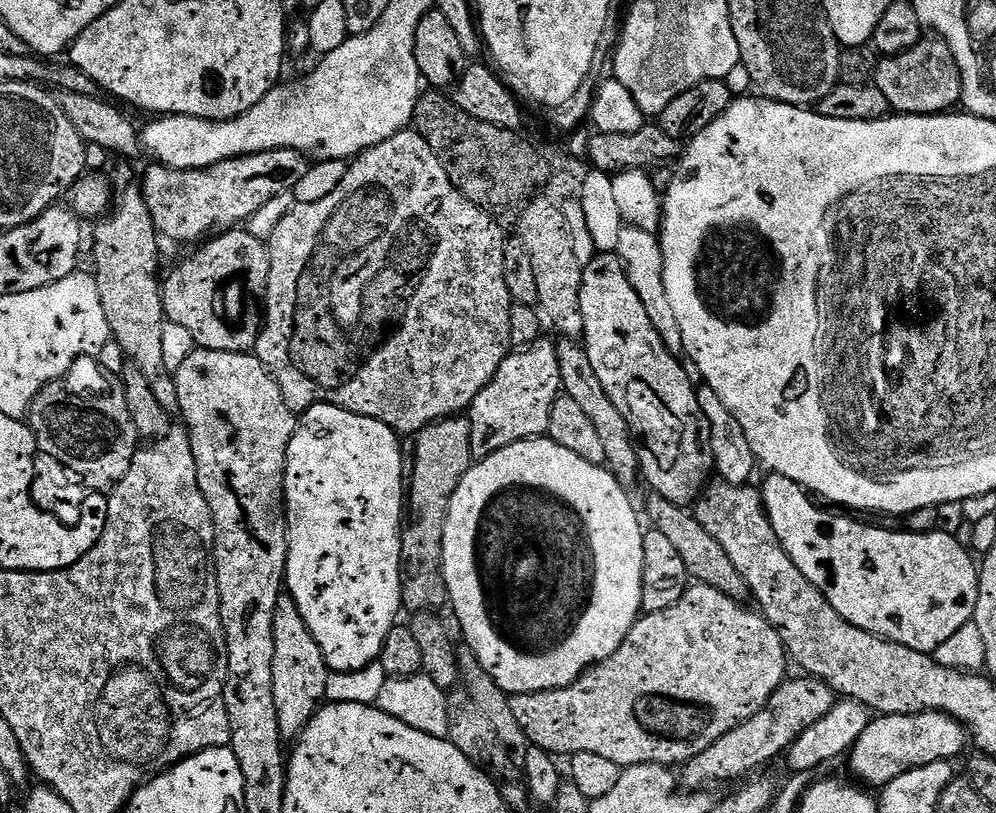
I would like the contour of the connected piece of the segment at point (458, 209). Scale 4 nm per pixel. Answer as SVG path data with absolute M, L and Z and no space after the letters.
M405 130L394 134L390 138L386 138L386 142L382 142L373 148L367 148L355 157L348 164L346 170L346 178L342 178L342 182L338 186L338 190L334 190L334 194L330 194L326 198L320 199L319 202L310 202L309 204L293 203L292 208L282 218L282 222L278 222L278 226L274 230L274 234L268 237L266 243L268 246L268 257L270 258L270 274L268 275L268 289L264 295L262 305L262 327L260 329L260 337L256 339L256 347L254 355L256 359L261 360L264 367L271 372L272 377L278 382L278 386L282 390L282 398L286 398L286 406L290 406L290 410L297 414L303 414L309 408L313 408L318 404L333 404L347 412L353 412L359 416L366 418L374 418L378 422L382 422L386 426L390 426L392 431L404 438L411 438L418 430L422 430L426 426L430 426L436 420L447 420L449 416L460 416L467 413L471 408L474 398L478 398L478 394L483 390L489 382L494 378L494 374L498 374L498 366L502 366L502 362L509 354L513 347L510 338L510 310L513 306L512 295L510 290L506 290L506 274L502 274L502 254L504 253L504 242L506 233L503 232L501 225L492 217L488 216L478 206L474 206L474 202L470 202L462 193L453 186L450 178L446 174L446 170L442 166L442 162L438 162L438 158L434 154L434 150L430 150L430 146L426 142L426 138L422 138L420 133L415 130Z

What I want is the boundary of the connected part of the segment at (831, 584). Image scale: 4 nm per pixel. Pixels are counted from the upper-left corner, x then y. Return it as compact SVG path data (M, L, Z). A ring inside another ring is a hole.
M775 474L769 477L762 487L762 503L774 526L774 534L778 534L778 542L782 542L794 566L818 586L826 602L830 602L846 622L881 636L883 640L929 654L935 653L936 648L962 630L962 626L973 623L978 606L980 573L977 561L972 561L973 553L965 545L964 549L957 537L939 531L891 532L888 528L871 528L848 516L823 512L818 505L812 504L813 497L790 478Z

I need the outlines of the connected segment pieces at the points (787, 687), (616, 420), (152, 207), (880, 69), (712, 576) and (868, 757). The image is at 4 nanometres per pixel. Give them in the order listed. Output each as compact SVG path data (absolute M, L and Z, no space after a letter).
M800 674L797 680L792 679L785 679L778 690L770 694L770 702L766 702L766 706L762 706L762 710L758 710L754 718L739 724L737 728L730 730L730 734L722 734L722 738L718 738L718 742L714 742L710 750L702 750L702 754L683 765L682 784L685 789L704 790L712 786L708 784L724 784L727 780L743 781L759 773L763 764L770 763L775 756L783 757L789 746L807 728L830 714L830 710L838 702L838 693L825 680L817 680L807 674Z
M562 338L557 341L556 353L558 354L558 370L560 385L563 395L574 398L578 406L594 422L598 435L606 450L606 467L612 477L626 490L632 490L636 483L641 483L640 459L636 453L637 441L632 435L630 426L622 414L618 414L618 406L610 402L610 394L602 390L602 382L598 381L594 366L590 363L589 354L583 345L572 338Z
M275 148L249 156L235 156L212 168L195 168L189 172L179 172L157 163L151 167L145 176L143 173L142 191L157 233L165 241L199 241L213 231L211 228L215 224L220 230L243 225L255 212L262 210L270 198L292 192L298 178L310 167L310 160L305 153L292 148Z
M921 38L913 48L900 52L897 56L885 56L874 68L874 83L882 94L886 94L886 102L893 113L905 116L938 116L955 109L960 104L962 94L962 74L958 74L958 62L954 62L954 54L950 54L950 46L939 38Z
M652 494L648 500L648 520L651 527L657 528L672 545L678 549L682 562L686 562L689 577L697 584L714 586L722 590L730 598L744 602L749 599L750 593L742 574L730 562L726 550L718 546L718 542L696 521L695 515L687 507L670 502L666 498Z
M944 712L877 715L866 726L866 730L862 730L862 738L858 738L847 760L849 759L848 764L852 767L853 774L857 776L855 779L861 785L883 790L887 784L894 782L894 778L898 778L898 774L906 774L906 770L930 766L930 762L939 760L955 761L955 756L969 740L964 725Z

